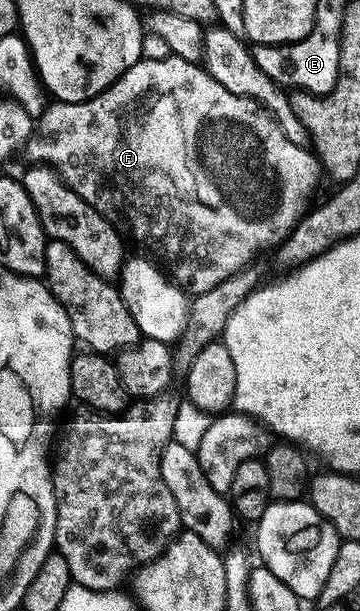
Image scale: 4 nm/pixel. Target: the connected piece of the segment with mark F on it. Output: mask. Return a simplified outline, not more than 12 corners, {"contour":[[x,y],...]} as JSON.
{"contour":[[203,64],[56,101],[26,153],[193,294],[322,171]]}

